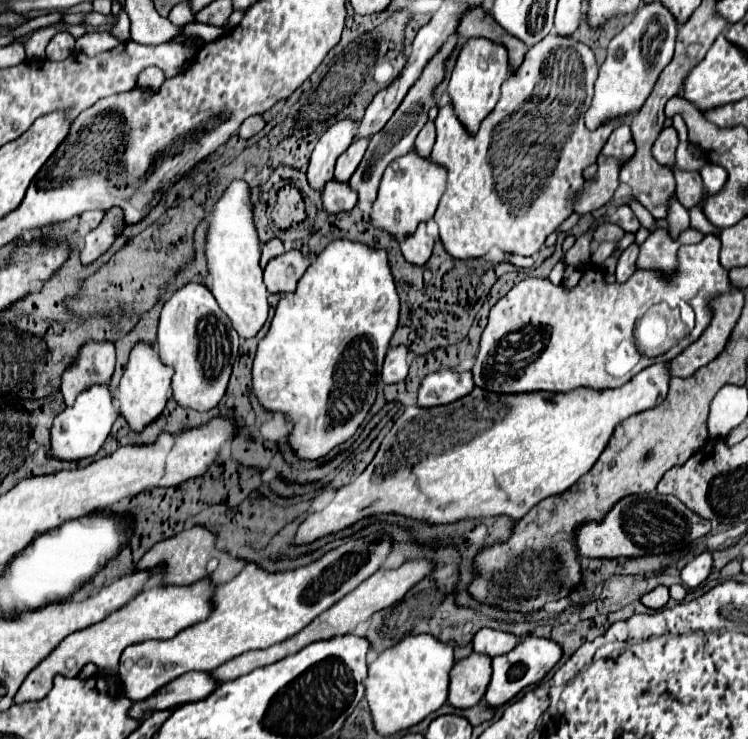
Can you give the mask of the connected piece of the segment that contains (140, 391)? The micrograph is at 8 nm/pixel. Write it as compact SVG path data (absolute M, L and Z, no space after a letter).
M136 344L128 366L124 370L124 376L118 386L116 402L120 406L120 416L124 416L128 428L132 432L142 432L148 424L152 424L164 410L168 398L170 398L170 378L172 378L172 368L164 366L156 354L156 348L150 344Z

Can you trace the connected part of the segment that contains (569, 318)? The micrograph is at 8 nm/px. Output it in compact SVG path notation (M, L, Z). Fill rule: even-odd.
M706 236L700 244L680 246L678 270L672 278L660 278L656 272L636 270L626 284L606 284L604 270L590 266L574 290L554 286L550 280L526 278L516 284L490 312L488 326L480 338L476 362L472 366L474 386L494 394L530 394L550 392L566 394L576 388L608 390L626 384L640 370L662 362L664 358L646 358L622 378L606 374L604 356L620 340L632 338L636 320L658 302L686 302L696 314L688 344L700 338L710 324L710 300L732 288L728 272L720 266L720 238Z

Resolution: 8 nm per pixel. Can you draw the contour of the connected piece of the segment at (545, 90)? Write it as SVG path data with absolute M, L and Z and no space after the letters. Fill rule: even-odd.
M546 36L542 42L538 42L528 50L522 66L514 74L510 74L510 78L504 82L502 96L496 108L488 118L482 120L476 136L470 136L464 130L464 126L454 116L452 106L440 108L440 114L436 118L436 144L432 148L430 160L436 162L438 166L444 166L448 178L446 178L446 192L434 214L434 220L440 228L440 240L446 252L452 254L452 258L460 258L460 260L484 258L494 246L498 246L506 254L534 256L542 248L546 236L554 232L572 214L570 198L584 184L582 170L596 162L610 132L616 126L620 126L624 120L630 122L630 118L620 118L616 122L612 120L594 132L590 132L584 126L584 116L580 114L582 108L584 114L590 108L590 104L586 106L586 102L588 102L588 92L592 98L592 86L596 74L598 74L598 66L594 60L594 52L588 46L576 42L574 38L564 40L558 36Z

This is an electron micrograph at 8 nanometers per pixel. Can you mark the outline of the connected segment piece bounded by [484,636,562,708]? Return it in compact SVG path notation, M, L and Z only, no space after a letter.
M528 636L512 652L492 658L492 680L490 680L488 692L484 696L486 706L488 708L498 708L498 706L510 702L526 686L532 686L532 684L540 682L554 668L554 664L560 660L560 656L562 656L562 648L556 642L552 642L548 638Z

